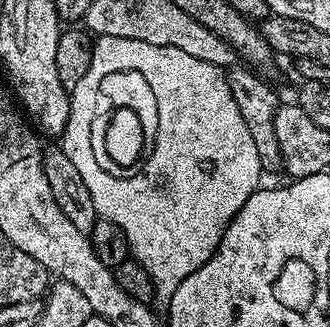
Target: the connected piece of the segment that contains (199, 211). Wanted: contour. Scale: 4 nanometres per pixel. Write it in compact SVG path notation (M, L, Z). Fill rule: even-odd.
M102 36L92 45L90 70L82 74L82 82L78 82L70 95L72 113L62 137L62 149L86 182L99 219L114 222L114 226L126 234L129 253L154 282L155 299L167 302L174 290L212 257L218 242L222 242L226 226L230 226L238 210L246 206L246 198L262 184L258 146L254 146L254 138L246 126L246 118L242 118L238 102L234 102L225 69L219 64L202 62L202 58L186 54L186 50L154 46L134 38ZM112 72L116 72L116 80L151 82L152 92L160 96L160 140L156 140L156 156L148 160L148 168L144 168L136 180L112 180L112 176L104 176L104 172L92 164L92 108L96 108L96 104L92 104L92 92L96 92L100 80L112 76Z

